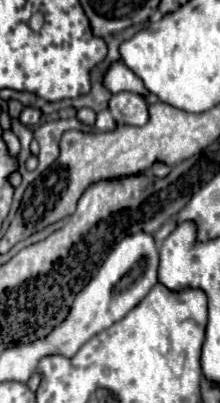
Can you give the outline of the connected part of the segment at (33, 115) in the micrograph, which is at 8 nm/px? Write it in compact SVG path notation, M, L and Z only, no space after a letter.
M26 107L20 115L20 121L24 125L36 125L40 121L40 117L42 117L42 111L38 107Z

